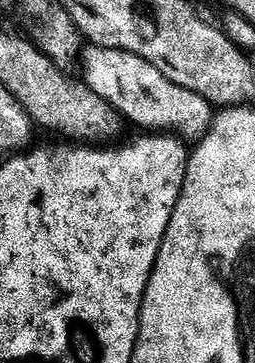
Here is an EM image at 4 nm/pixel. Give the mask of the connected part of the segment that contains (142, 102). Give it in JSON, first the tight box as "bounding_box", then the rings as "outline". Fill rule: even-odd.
{"bounding_box":[84,51,215,138],"outline":[[[120,51],[110,52],[105,57],[89,57],[85,61],[84,84],[94,89],[100,97],[106,99],[124,98],[127,93],[125,89],[125,73],[134,73],[138,77],[135,92],[138,95],[136,108],[127,112],[128,120],[138,121],[141,125],[150,125],[150,130],[176,131],[186,138],[196,138],[204,134],[209,126],[213,124],[215,109],[205,98],[198,93],[192,93],[186,89],[181,89],[178,85],[170,81],[164,73],[159,72],[155,66],[149,64],[141,57],[126,55]],[[161,128],[161,129],[157,129]],[[173,129],[178,129],[173,130]],[[189,136],[189,137],[188,137]]]}

